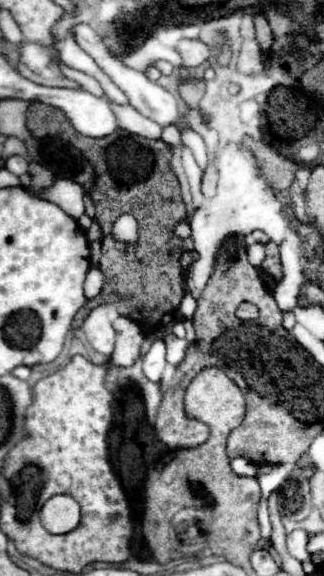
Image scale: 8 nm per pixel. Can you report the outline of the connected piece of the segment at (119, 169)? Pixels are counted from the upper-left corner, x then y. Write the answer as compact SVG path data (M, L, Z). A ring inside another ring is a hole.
M32 103L32 105L28 107L28 115L26 115L26 117L28 117L28 127L30 127L30 131L32 131L36 137L56 137L56 133L58 133L60 139L64 139L64 141L72 143L76 149L80 149L80 151L84 153L84 157L90 161L90 165L94 167L94 173L96 173L96 185L94 185L94 189L90 191L90 197L92 197L92 201L94 201L94 205L96 205L96 221L100 223L100 227L102 227L102 235L104 235L104 237L102 237L100 269L102 269L102 273L104 273L104 277L106 277L106 283L104 283L104 289L102 289L102 293L100 293L102 303L112 303L112 305L118 309L120 315L124 315L124 317L136 321L136 323L142 327L144 333L154 333L154 331L158 331L158 329L162 327L162 317L164 317L166 313L176 311L178 305L180 305L180 301L182 301L182 297L184 297L184 293L186 293L184 275L182 275L182 267L180 267L180 257L182 257L182 253L194 249L190 239L180 239L180 237L176 237L176 233L174 233L174 225L176 225L178 221L184 219L184 203L182 203L182 197L180 197L180 185L178 185L178 179L172 175L172 169L170 169L170 147L168 147L164 141L152 141L152 139L146 139L146 137L140 137L140 135L132 135L132 133L128 133L128 131L118 131L118 133L114 133L114 135L110 135L110 137L102 137L102 139L82 137L80 133L74 133L74 127L70 125L70 121L66 121L66 115L64 115L60 109L54 109L52 105L44 105L44 103ZM122 213L130 213L130 215L138 221L138 233L140 233L140 235L138 235L138 241L136 241L136 243L122 243L122 241L114 239L112 233L110 233L114 221L116 221L118 215L122 215Z

